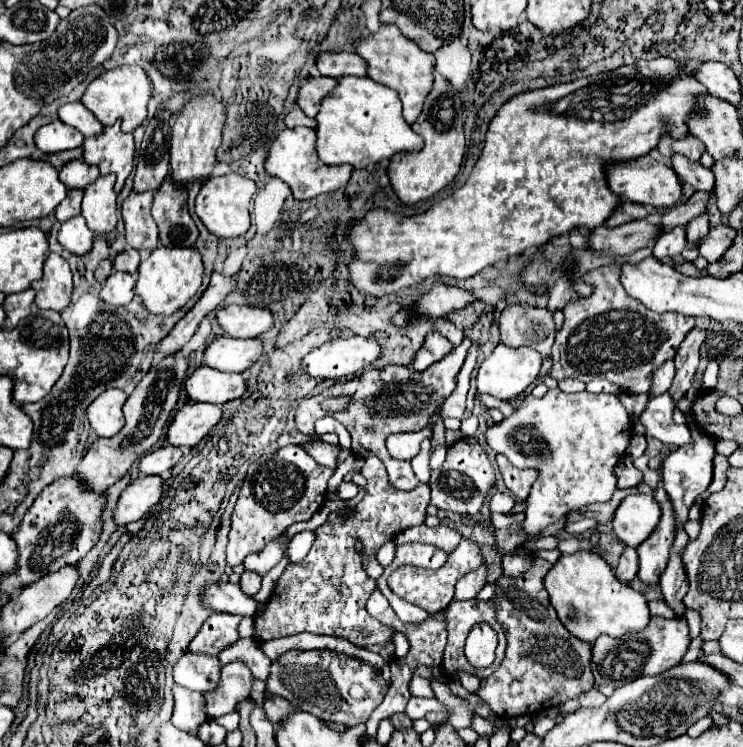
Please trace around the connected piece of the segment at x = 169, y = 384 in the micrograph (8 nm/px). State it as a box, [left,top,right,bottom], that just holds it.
[75,352,189,492]

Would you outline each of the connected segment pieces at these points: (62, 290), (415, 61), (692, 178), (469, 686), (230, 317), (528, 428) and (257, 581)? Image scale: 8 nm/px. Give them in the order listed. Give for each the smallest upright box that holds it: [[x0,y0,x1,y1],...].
[[31,254,73,312],[355,26,435,124],[671,154,715,192],[458,673,480,693],[217,306,273,338],[487,388,631,542],[239,570,263,596]]

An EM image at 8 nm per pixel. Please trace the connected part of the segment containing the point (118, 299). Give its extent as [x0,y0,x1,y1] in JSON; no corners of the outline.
[101,272,135,306]

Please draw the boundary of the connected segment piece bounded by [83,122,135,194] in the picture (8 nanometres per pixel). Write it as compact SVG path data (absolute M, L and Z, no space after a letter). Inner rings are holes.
M119 122L115 126L107 126L103 134L85 138L83 142L83 158L87 164L99 166L101 174L115 174L117 186L115 192L119 194L125 178L133 170L133 156L135 156L135 144L133 134L125 134L119 128Z

